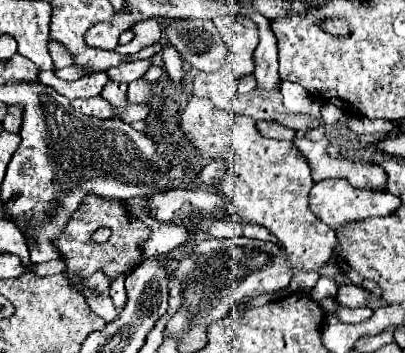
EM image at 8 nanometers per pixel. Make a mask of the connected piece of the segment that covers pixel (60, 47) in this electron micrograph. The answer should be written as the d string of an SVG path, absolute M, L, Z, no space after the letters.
M48 40L48 50L50 50L50 56L56 64L56 68L66 68L66 66L72 66L74 62L74 56L68 52L68 48L62 44L62 42L56 42L56 40Z

